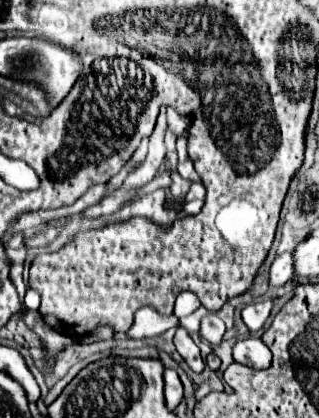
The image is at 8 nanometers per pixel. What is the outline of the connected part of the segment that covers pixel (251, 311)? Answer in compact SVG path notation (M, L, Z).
M264 300L264 302L248 304L248 306L242 308L242 320L244 320L244 324L248 326L250 332L258 332L264 326L264 322L270 316L272 306L274 306L272 300Z

